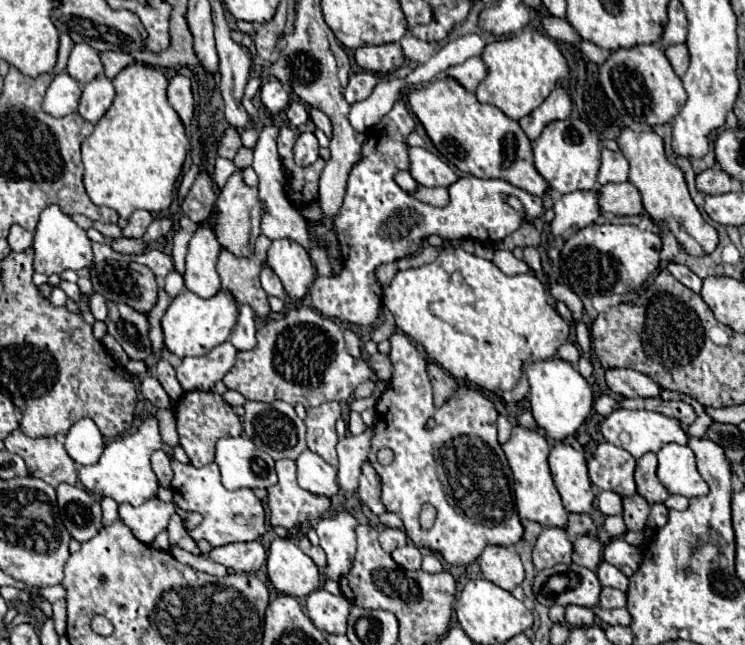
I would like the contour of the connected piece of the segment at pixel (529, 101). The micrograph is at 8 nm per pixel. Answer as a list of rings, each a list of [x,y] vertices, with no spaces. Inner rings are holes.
[[[526,27],[524,31],[516,33],[510,41],[494,41],[486,45],[486,49],[480,55],[484,63],[488,65],[488,77],[478,85],[476,97],[480,103],[496,105],[504,115],[518,121],[532,113],[560,83],[562,87],[570,87],[570,69],[556,47],[554,39],[548,35]]]

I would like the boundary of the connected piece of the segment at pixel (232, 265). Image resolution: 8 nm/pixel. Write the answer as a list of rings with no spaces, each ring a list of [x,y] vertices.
[[[260,235],[256,241],[256,253],[252,257],[240,259],[226,249],[222,249],[218,257],[218,275],[222,279],[222,289],[228,291],[238,305],[250,305],[254,315],[260,319],[268,319],[270,315],[268,295],[258,281],[258,273],[266,261],[270,243],[272,241],[266,235]]]

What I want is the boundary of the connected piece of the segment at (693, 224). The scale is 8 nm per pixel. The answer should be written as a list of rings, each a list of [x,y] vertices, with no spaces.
[[[622,129],[620,149],[630,161],[630,183],[638,187],[644,209],[652,217],[652,221],[660,225],[666,233],[672,233],[688,255],[704,257],[712,253],[718,247],[718,233],[712,225],[702,219],[700,211],[690,199],[684,173],[666,159],[662,139],[654,131],[634,133],[632,129]]]

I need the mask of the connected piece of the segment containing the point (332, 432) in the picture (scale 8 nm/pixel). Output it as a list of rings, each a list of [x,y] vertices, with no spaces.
[[[324,403],[318,407],[310,407],[306,411],[306,441],[308,449],[320,455],[328,465],[338,467],[338,457],[336,457],[336,443],[338,443],[338,433],[336,433],[336,421],[340,417],[340,405],[338,403]]]

